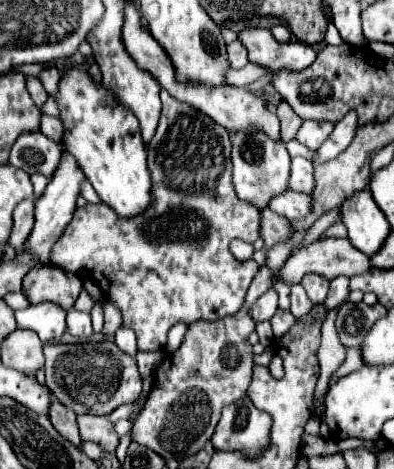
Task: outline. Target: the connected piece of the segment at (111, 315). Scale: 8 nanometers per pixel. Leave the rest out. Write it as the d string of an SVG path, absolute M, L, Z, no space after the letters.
M101 300L101 302L103 302L103 314L105 314L105 326L101 334L105 338L113 338L117 328L121 326L121 312L115 306L111 306L107 300Z

